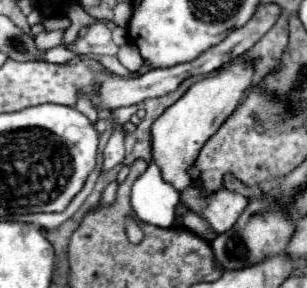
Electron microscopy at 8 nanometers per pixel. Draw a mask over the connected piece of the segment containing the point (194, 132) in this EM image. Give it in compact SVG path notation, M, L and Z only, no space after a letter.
M234 58L222 68L218 68L216 74L194 82L182 98L178 98L162 116L152 124L152 150L154 150L154 160L162 170L162 176L166 182L170 182L176 190L188 188L190 186L190 176L188 168L194 164L198 158L198 152L202 146L208 142L212 134L218 132L218 128L226 122L226 118L238 108L242 96L252 84L254 76L254 62L248 58Z

